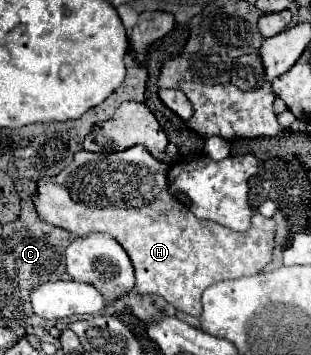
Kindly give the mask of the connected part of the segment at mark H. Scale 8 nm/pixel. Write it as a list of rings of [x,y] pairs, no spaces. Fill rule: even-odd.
[[[132,146],[130,150],[110,154],[94,154],[82,150],[76,152],[72,164],[64,168],[58,176],[38,180],[38,194],[34,196],[34,204],[38,214],[48,224],[70,230],[76,236],[84,236],[90,232],[112,234],[118,244],[128,252],[134,264],[138,294],[162,296],[176,310],[198,318],[202,314],[200,298],[208,286],[230,278],[254,276],[272,262],[276,222],[272,218],[256,214],[248,232],[234,232],[222,224],[200,220],[192,212],[184,210],[184,206],[168,194],[166,170],[168,164],[156,160],[152,154],[148,154],[148,150],[144,150],[144,146]]]

